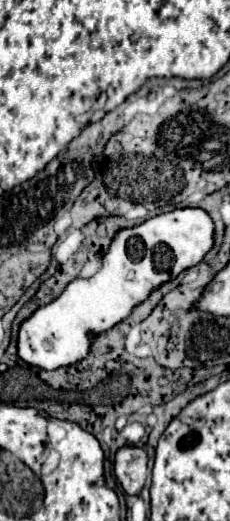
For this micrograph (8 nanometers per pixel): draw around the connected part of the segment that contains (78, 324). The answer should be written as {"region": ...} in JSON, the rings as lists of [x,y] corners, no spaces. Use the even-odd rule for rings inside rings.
{"region":[[[174,209],[138,227],[122,229],[104,255],[102,269],[94,277],[72,281],[56,301],[40,307],[20,325],[18,355],[28,365],[46,371],[78,363],[90,351],[90,333],[100,335],[124,321],[150,293],[174,281],[182,271],[198,265],[212,245],[214,223],[202,209]]]}

